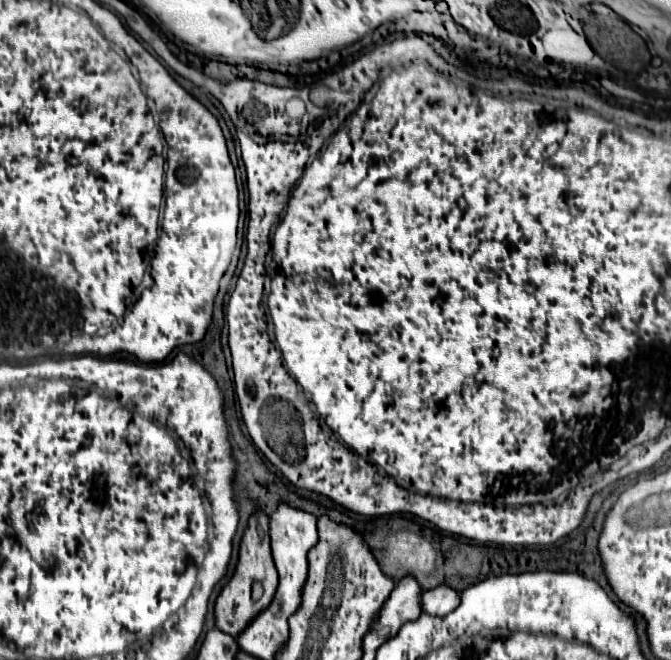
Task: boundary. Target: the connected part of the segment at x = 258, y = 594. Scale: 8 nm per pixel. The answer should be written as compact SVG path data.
M257 513L255 517L249 519L249 527L243 535L235 575L223 587L223 591L219 593L215 601L217 627L231 637L241 635L251 625L253 617L257 617L263 609L271 605L275 591L277 591L277 583L279 583L279 577L277 577L273 557L271 557L271 543L269 543L269 521L263 513Z

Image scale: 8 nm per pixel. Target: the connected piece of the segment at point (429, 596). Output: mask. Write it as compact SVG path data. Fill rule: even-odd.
M435 587L431 591L425 591L421 597L421 611L433 617L445 617L459 605L459 593L451 587Z

